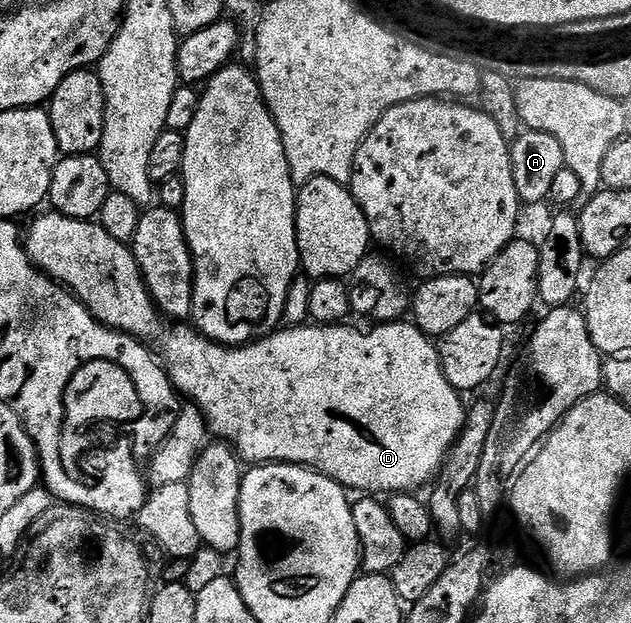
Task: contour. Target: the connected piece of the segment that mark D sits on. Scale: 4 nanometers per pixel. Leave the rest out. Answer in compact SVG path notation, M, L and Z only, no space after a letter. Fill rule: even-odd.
M57 212L49 213L39 213L37 215L39 218L30 226L30 235L28 233L25 235L24 245L31 262L46 277L53 278L55 282L65 286L79 302L86 306L86 311L103 326L108 326L111 330L118 330L122 334L131 334L133 338L143 344L158 342L159 348L162 349L160 361L166 375L173 382L174 389L183 399L190 398L186 400L198 407L209 433L215 439L233 447L243 463L290 462L294 466L308 466L311 470L319 470L324 476L336 480L347 491L362 490L358 492L366 496L389 496L403 492L418 492L421 486L429 487L441 475L442 468L446 465L446 454L454 447L454 442L462 431L462 425L466 423L467 407L462 406L463 395L454 390L452 384L448 384L448 376L444 376L437 345L423 330L418 329L413 321L383 322L381 325L371 325L369 328L355 328L350 324L337 326L291 325L289 328L279 328L264 338L247 342L245 346L222 346L220 343L212 341L211 338L205 338L190 324L170 326L166 330L166 322L162 319L161 314L163 311L150 291L146 289L146 281L142 279L142 269L138 267L138 262L135 260L133 249L130 246L113 238L97 221L84 218L65 218L63 214Z

